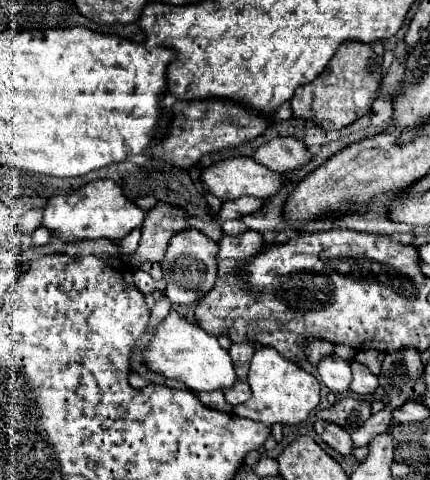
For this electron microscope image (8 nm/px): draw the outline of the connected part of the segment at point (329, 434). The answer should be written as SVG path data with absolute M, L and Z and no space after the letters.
M316 421L314 431L322 437L322 441L326 441L340 455L350 455L352 453L352 449L354 449L352 437L350 437L348 431L340 429L338 425L328 423L328 421Z

